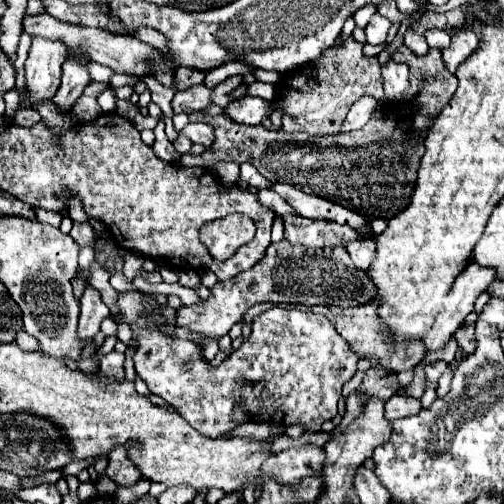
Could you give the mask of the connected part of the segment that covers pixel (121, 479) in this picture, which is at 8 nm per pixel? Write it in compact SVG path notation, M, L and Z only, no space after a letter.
M116 447L110 457L108 457L108 477L118 485L118 487L132 487L140 481L140 471L136 465L126 457L126 447Z

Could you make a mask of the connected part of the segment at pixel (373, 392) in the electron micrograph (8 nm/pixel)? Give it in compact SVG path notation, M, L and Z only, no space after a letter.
M372 367L366 371L366 377L364 377L360 389L368 391L368 397L390 399L394 395L394 391L398 389L396 373L384 371L384 367Z

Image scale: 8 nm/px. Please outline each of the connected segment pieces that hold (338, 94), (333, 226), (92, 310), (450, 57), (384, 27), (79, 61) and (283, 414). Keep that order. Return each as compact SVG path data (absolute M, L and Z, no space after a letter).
M338 37L334 47L326 49L316 65L302 65L302 69L284 73L276 85L276 99L270 103L272 109L282 109L282 127L286 133L308 133L308 135L330 135L338 133L348 109L364 95L370 95L374 99L382 99L382 75L380 75L380 63L378 57L366 57L364 55L364 43L354 41L354 37L342 39Z
M284 215L284 237L292 245L326 247L326 245L344 245L346 241L358 239L360 235L350 227L332 221L312 221L294 215Z
M86 287L82 297L80 297L80 325L78 325L78 337L80 339L90 339L100 331L102 319L110 315L110 309L102 303L100 293L94 287Z
M470 27L456 31L456 33L452 35L450 45L440 49L440 51L442 51L442 61L444 61L446 69L448 69L450 73L454 73L456 67L458 67L462 61L466 61L466 59L476 51L478 43L480 43L480 39L478 39L478 35L476 35Z
M374 15L370 19L370 23L366 25L366 37L368 37L368 43L370 45L382 45L386 43L386 35L388 35L388 29L390 29L390 21L382 15Z
M72 53L72 59L68 59L62 65L62 83L52 99L60 113L72 111L76 99L82 95L84 87L90 83L86 63L88 63L88 59L84 55Z
M272 307L262 315L254 317L250 337L244 339L240 349L236 349L218 367L210 367L204 355L200 355L196 343L166 337L156 327L144 327L140 331L138 349L134 355L136 373L144 379L150 393L162 397L168 405L178 409L178 413L190 423L190 427L194 427L200 435L206 435L210 439L228 437L238 427L238 423L232 417L236 403L244 405L248 421L276 423L284 427L302 425L306 431L320 431L324 421L330 421L338 415L340 391L344 383L354 377L358 369L356 363L358 355L336 333L334 325L324 315L282 307Z

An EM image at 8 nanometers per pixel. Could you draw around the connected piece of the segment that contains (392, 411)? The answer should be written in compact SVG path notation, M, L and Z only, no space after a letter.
M400 391L390 401L386 401L386 419L396 421L402 417L410 417L410 415L416 415L420 409L422 409L420 399L410 397Z

